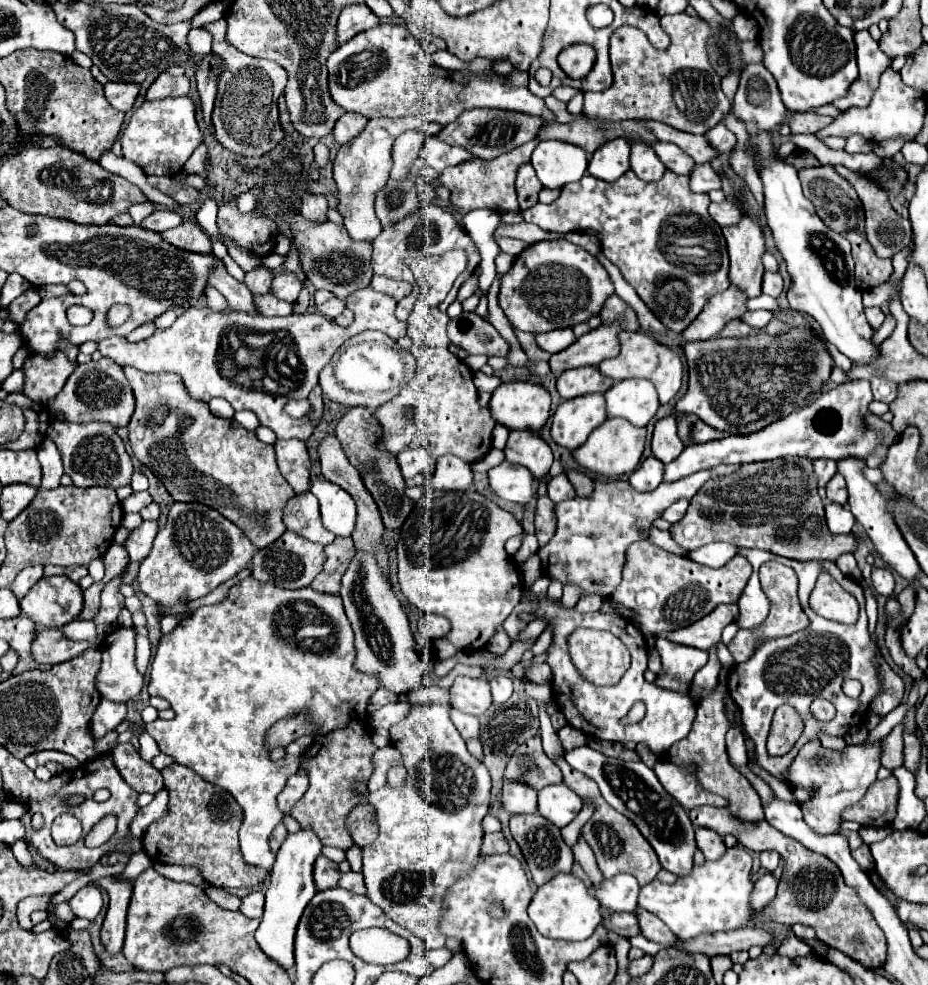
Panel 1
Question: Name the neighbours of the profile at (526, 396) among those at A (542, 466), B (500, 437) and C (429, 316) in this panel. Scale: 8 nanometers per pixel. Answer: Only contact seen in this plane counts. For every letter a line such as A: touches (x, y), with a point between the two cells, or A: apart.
A: touches (525, 429)
B: touches (504, 425)
C: touches (491, 415)

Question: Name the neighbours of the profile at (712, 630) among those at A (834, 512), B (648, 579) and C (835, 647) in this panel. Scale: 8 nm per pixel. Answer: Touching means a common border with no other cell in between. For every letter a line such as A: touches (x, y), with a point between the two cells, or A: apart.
A: apart
B: touches (699, 618)
C: touches (738, 613)

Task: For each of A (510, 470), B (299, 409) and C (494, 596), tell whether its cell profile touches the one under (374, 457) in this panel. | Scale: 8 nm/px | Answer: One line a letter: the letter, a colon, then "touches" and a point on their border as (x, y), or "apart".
A: apart
B: apart
C: touches (407, 516)

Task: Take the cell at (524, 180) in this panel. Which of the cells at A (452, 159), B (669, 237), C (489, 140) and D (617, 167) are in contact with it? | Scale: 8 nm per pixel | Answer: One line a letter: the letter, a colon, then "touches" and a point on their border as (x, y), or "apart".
A: apart
B: touches (530, 207)
C: apart
D: apart

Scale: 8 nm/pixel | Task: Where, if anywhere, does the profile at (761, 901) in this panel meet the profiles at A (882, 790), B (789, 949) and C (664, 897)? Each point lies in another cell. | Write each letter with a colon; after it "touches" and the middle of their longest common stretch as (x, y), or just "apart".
A: apart
B: apart
C: touches (750, 895)

